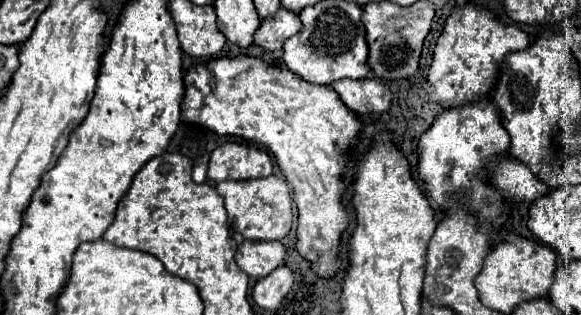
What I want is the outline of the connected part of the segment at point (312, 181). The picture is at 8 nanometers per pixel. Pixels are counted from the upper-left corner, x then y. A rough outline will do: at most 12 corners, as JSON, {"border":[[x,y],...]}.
{"border":[[254,56],[184,74],[182,120],[268,148],[298,252],[338,270],[360,132],[332,86]]}

